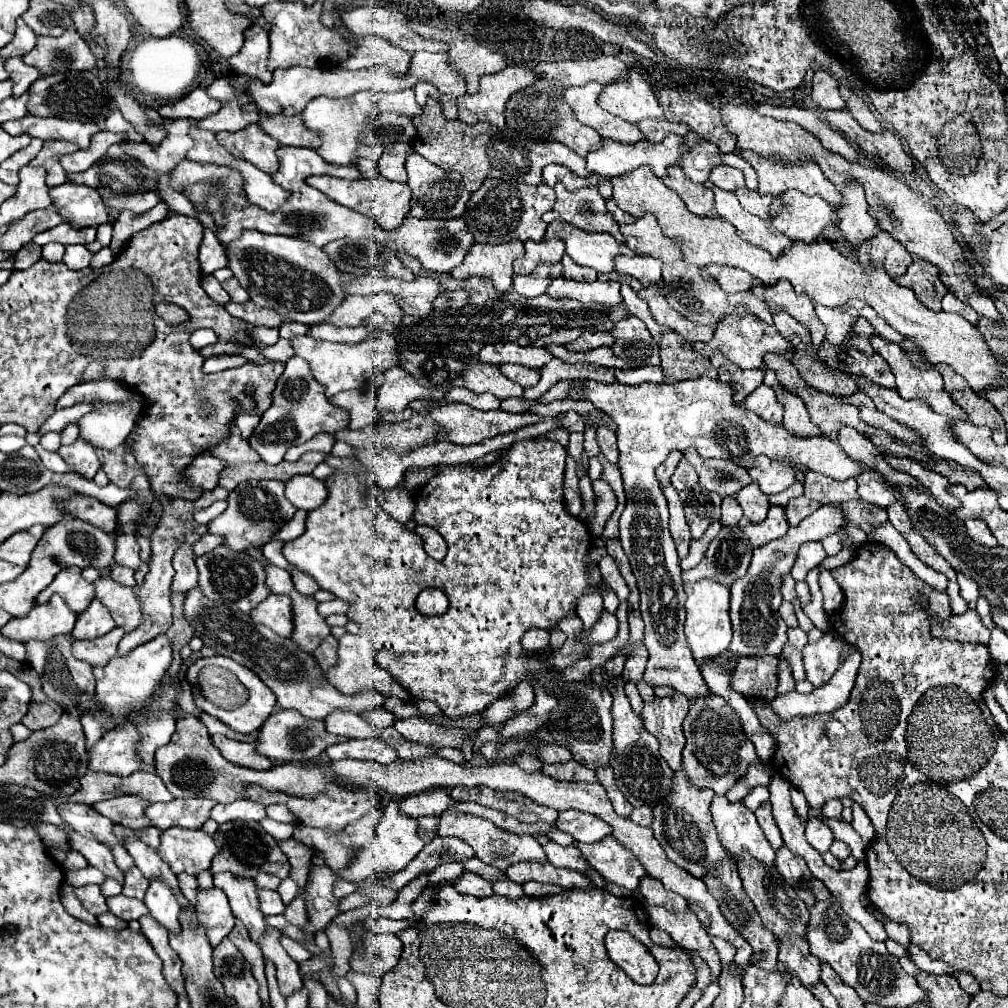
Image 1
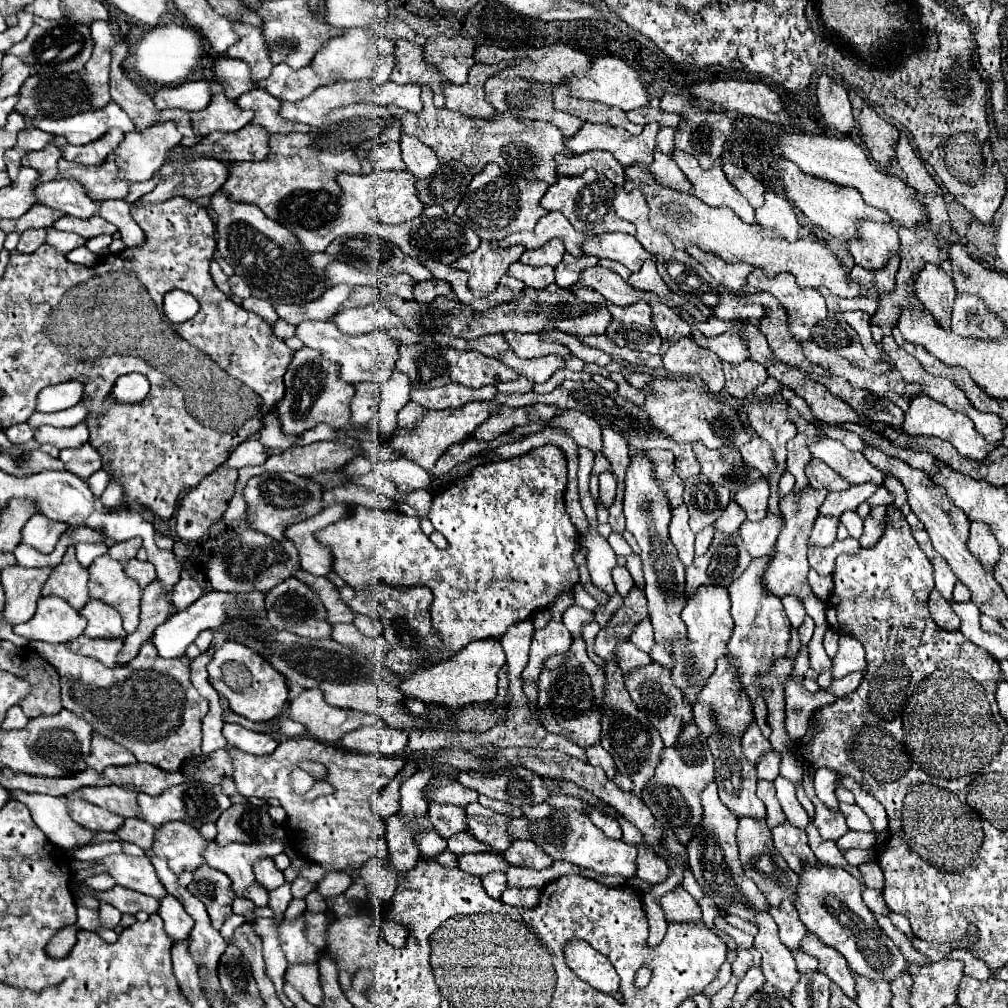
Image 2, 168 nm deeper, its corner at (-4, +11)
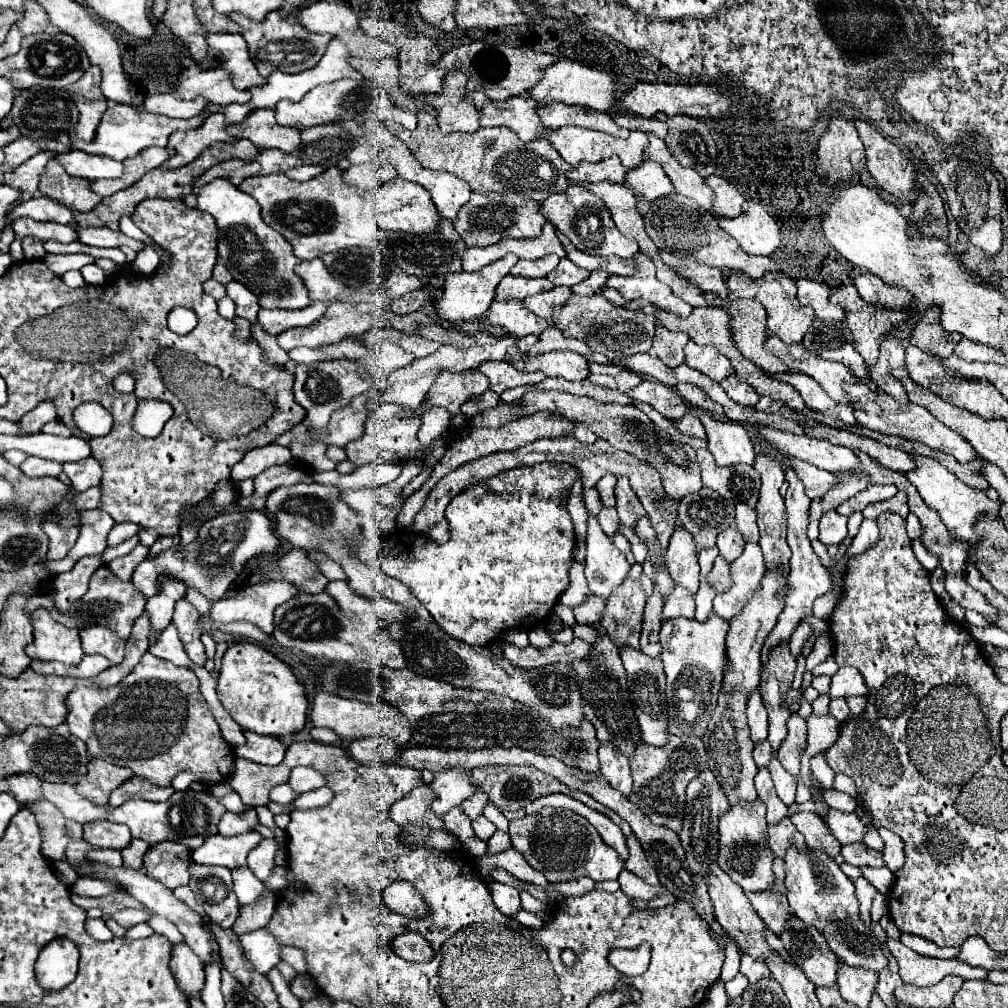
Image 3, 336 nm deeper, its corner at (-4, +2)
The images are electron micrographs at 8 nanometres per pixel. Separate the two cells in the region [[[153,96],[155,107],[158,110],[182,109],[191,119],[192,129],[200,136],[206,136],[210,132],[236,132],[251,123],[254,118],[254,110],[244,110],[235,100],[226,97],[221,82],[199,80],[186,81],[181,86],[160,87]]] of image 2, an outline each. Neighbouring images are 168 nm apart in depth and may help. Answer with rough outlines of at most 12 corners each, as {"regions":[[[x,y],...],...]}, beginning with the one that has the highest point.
{"regions":[[[209,81],[208,107],[190,112],[192,129],[236,132],[251,123],[244,110],[226,97],[221,82]],[[209,81],[160,87],[153,96],[158,110],[189,114],[208,107]]]}

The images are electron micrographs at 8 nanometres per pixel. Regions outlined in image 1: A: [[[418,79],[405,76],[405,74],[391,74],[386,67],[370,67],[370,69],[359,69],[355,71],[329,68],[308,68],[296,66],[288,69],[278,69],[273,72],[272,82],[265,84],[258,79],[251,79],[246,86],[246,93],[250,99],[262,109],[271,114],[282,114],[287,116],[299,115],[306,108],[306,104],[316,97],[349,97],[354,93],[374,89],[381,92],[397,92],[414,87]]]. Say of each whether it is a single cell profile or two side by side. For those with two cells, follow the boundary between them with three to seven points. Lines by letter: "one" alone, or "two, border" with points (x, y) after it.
A: one

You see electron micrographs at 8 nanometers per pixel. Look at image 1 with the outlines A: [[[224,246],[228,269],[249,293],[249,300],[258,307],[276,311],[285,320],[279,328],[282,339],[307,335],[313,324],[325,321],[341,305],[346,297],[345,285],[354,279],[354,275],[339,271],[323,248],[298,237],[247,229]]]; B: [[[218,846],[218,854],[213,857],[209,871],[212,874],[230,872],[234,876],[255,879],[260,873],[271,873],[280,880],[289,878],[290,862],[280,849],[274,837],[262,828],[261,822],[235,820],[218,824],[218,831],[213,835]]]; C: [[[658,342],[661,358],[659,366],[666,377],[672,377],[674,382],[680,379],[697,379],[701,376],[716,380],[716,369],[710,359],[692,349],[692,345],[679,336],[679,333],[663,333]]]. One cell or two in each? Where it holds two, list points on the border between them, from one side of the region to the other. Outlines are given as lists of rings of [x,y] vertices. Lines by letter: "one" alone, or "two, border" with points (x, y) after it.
A: two, border (285, 320), (296, 320), (299, 323), (309, 323), (311, 325)
B: one
C: one

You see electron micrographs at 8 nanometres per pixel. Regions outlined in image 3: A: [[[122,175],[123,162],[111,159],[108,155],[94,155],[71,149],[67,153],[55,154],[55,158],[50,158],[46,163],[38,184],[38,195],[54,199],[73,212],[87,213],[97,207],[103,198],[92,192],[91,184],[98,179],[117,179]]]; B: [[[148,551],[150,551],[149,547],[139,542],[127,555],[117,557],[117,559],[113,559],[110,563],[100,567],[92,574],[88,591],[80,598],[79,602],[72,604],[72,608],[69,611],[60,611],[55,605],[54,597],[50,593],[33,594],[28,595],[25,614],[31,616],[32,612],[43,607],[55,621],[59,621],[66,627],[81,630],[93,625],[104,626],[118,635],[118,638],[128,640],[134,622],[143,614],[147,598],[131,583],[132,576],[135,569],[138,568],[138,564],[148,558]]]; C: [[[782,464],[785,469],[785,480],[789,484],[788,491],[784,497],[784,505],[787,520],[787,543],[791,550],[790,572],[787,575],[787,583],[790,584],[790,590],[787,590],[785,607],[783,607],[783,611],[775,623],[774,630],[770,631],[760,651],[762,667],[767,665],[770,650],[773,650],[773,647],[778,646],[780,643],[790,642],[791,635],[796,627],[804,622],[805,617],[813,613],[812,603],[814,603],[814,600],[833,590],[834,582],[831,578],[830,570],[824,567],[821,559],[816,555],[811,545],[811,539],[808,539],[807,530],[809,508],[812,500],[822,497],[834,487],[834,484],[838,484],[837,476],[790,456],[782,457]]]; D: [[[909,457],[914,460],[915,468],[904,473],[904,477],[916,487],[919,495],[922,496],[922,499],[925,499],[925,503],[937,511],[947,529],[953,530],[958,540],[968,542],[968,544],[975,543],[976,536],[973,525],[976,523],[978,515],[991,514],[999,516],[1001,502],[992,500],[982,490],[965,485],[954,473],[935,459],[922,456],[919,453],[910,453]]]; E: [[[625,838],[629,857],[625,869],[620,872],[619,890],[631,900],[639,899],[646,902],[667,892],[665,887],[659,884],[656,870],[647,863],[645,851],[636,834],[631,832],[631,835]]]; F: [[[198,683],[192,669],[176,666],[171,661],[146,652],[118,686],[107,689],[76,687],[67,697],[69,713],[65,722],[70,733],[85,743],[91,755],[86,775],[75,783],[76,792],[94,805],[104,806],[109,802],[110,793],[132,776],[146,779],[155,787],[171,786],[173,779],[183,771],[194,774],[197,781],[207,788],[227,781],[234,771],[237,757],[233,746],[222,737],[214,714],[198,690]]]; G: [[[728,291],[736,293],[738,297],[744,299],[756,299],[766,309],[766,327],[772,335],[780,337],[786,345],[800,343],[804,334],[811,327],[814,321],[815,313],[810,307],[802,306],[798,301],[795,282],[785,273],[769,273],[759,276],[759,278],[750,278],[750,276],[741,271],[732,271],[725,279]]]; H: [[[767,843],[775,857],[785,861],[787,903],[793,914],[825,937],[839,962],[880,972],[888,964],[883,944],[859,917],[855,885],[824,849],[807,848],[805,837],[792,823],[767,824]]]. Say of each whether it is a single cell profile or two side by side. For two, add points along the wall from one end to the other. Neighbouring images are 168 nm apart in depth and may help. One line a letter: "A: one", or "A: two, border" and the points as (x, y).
A: two, border (55, 158), (68, 173), (93, 181)
B: two, border (107, 564), (120, 578), (130, 582)
C: two, border (785, 469), (790, 468), (794, 472), (802, 483), (805, 494), (811, 500)
D: one
E: two, border (625, 869), (627, 868), (633, 872), (643, 882), (647, 882), (650, 885), (659, 884)
F: two, border (91, 758), (102, 758), (120, 766), (127, 766), (134, 775)
G: one
H: two, border (807, 848), (801, 849), (793, 844), (783, 857)

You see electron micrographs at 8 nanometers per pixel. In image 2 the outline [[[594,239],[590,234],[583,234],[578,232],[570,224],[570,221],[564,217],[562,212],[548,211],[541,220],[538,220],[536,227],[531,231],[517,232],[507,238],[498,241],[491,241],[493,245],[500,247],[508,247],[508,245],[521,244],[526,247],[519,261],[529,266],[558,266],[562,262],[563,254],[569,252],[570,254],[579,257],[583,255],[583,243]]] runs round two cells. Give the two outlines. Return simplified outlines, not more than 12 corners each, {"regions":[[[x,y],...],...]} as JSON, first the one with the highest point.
{"regions":[[[548,211],[534,230],[517,232],[491,243],[521,244],[533,249],[553,238],[565,252],[583,255],[594,236],[578,232],[562,212]],[[559,238],[527,249],[519,261],[529,266],[558,266],[565,248]]]}

